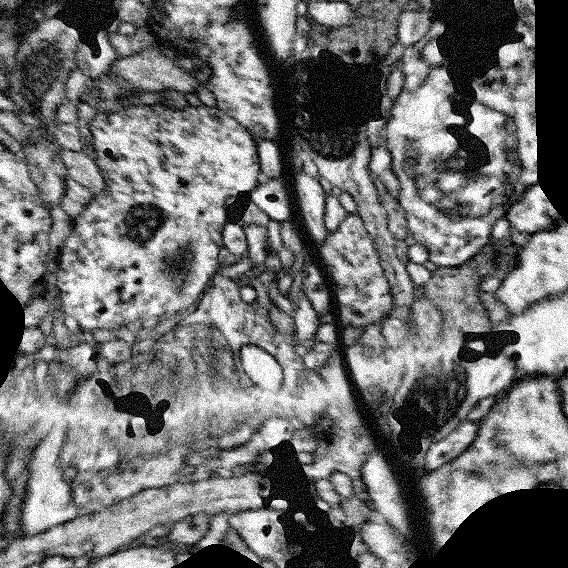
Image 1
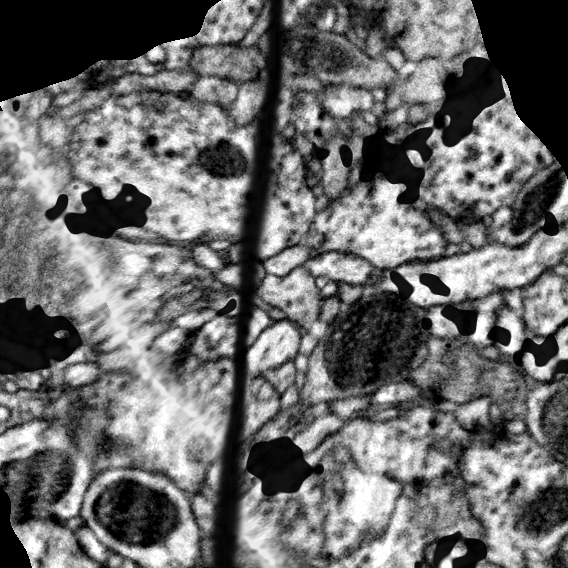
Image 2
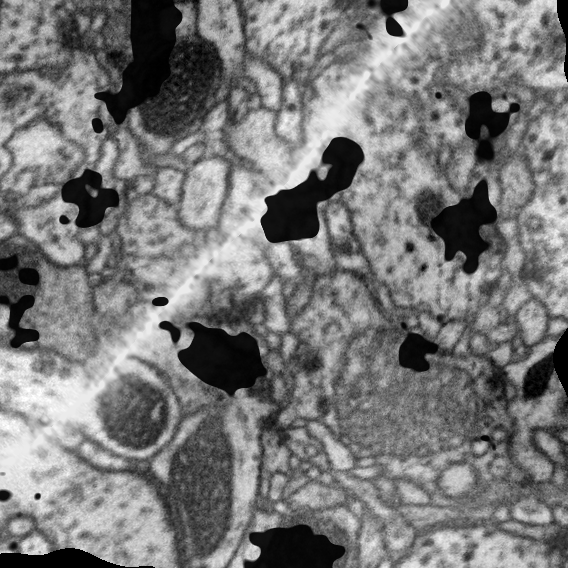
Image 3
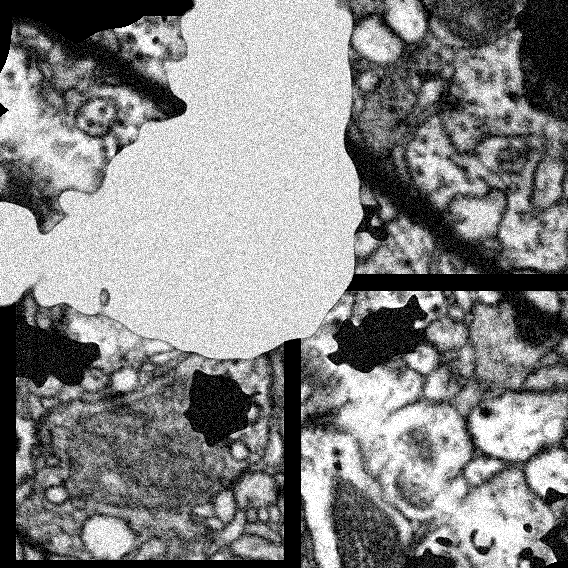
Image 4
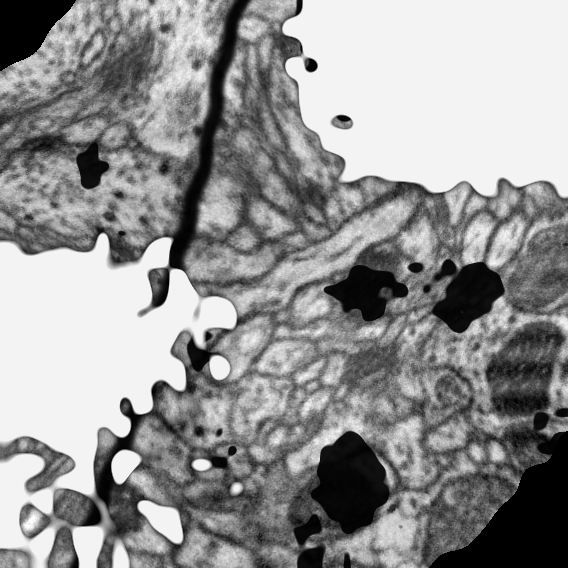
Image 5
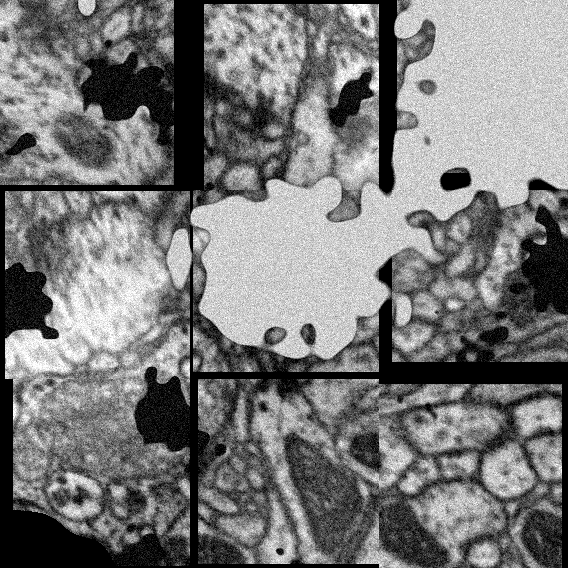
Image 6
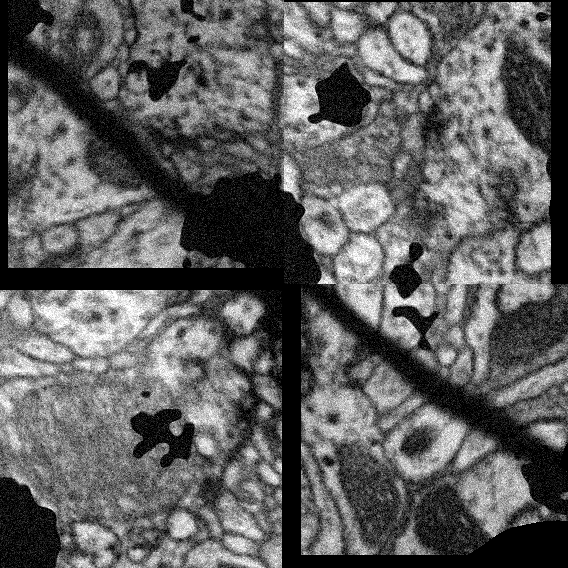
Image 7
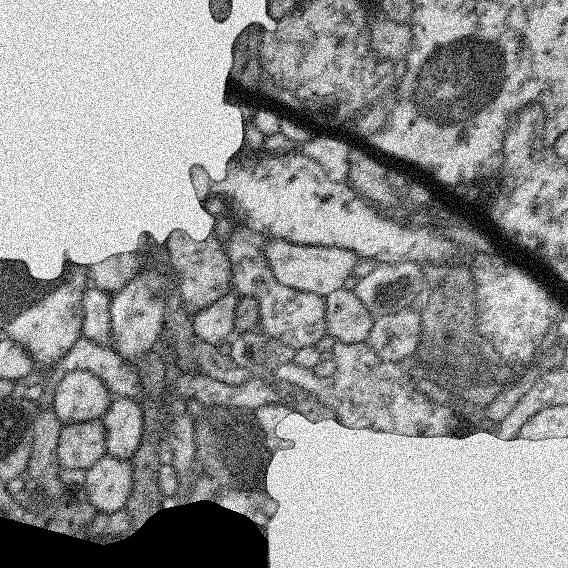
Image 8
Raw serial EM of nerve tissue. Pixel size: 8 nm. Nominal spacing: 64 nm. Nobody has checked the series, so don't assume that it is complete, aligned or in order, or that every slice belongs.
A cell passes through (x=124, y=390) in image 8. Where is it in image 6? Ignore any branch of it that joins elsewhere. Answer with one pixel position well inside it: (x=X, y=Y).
(x=466, y=464)

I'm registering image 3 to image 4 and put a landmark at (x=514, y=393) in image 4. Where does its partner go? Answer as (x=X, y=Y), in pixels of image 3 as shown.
(x=45, y=353)

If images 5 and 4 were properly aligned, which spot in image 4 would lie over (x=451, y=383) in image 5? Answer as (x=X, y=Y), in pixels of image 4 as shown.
(x=508, y=151)

